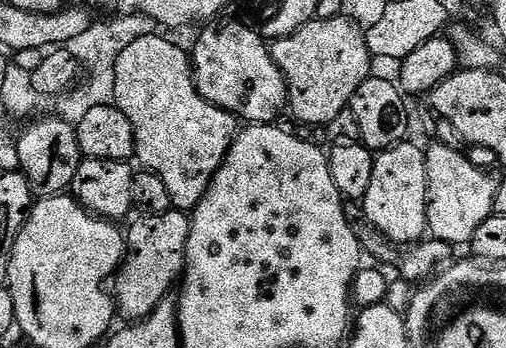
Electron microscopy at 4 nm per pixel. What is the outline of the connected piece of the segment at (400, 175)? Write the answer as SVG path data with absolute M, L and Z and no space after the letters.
M404 141L388 151L378 152L373 165L373 181L369 181L369 193L365 193L361 207L368 221L383 234L384 240L395 245L420 242L428 234L427 156L424 148Z

